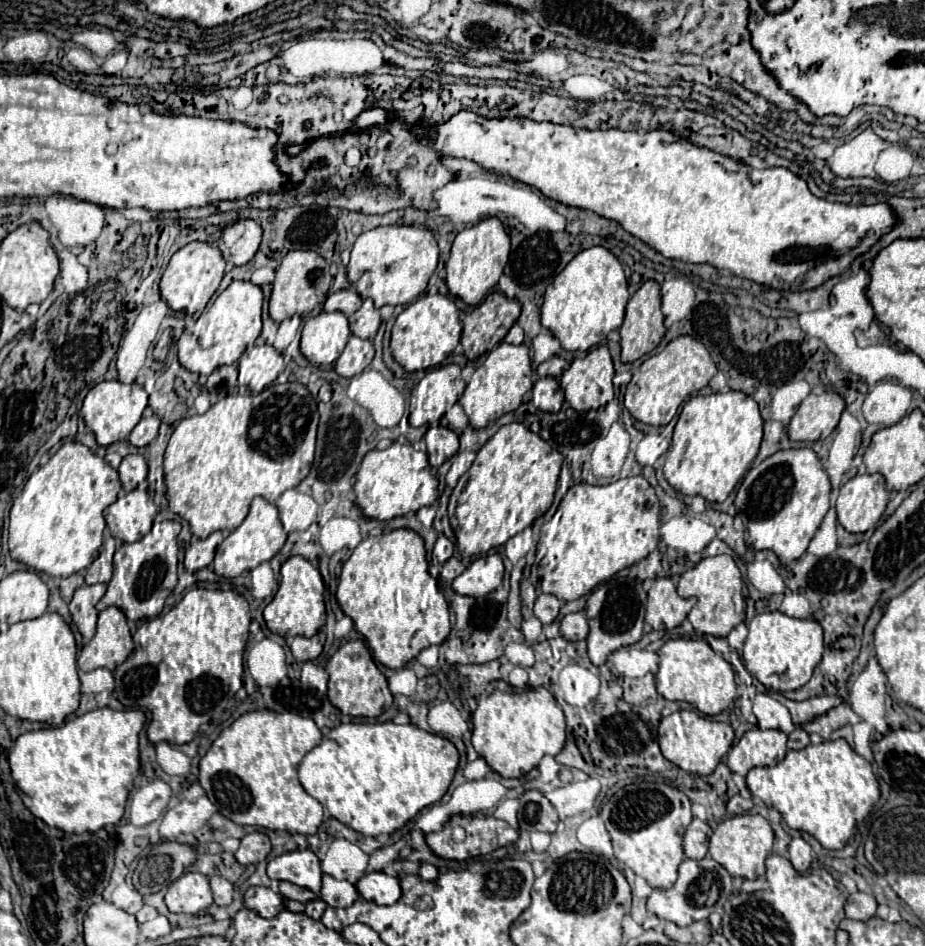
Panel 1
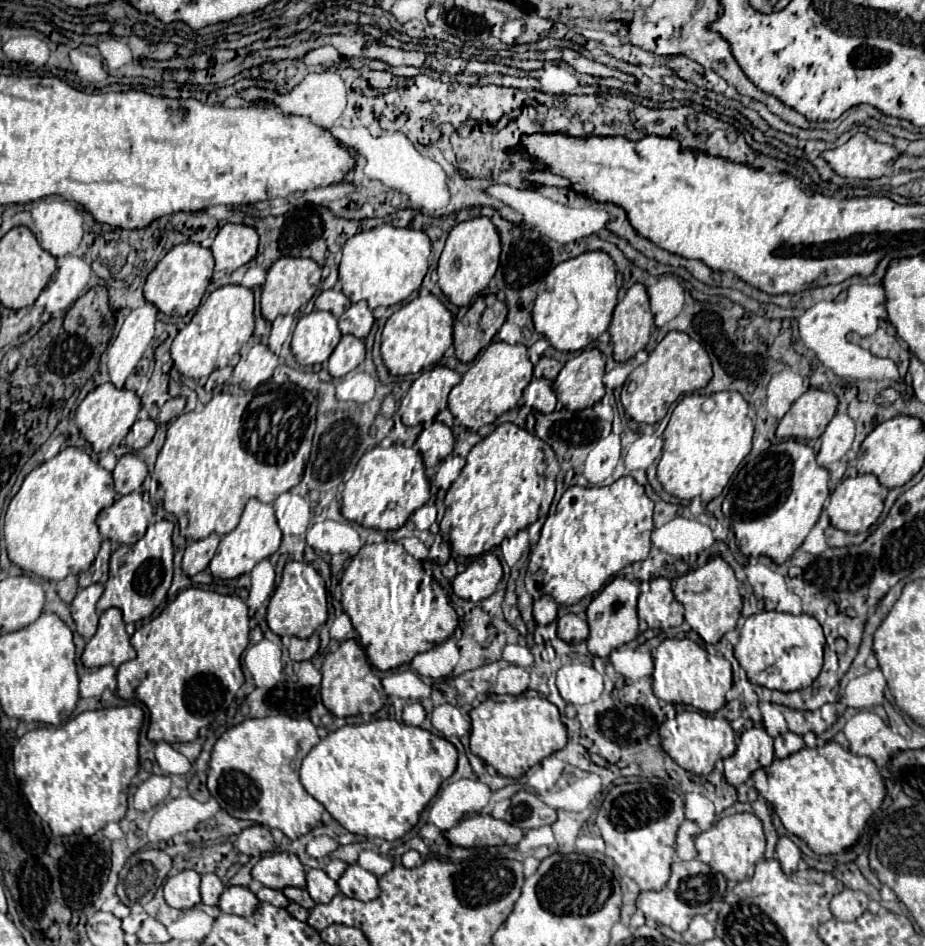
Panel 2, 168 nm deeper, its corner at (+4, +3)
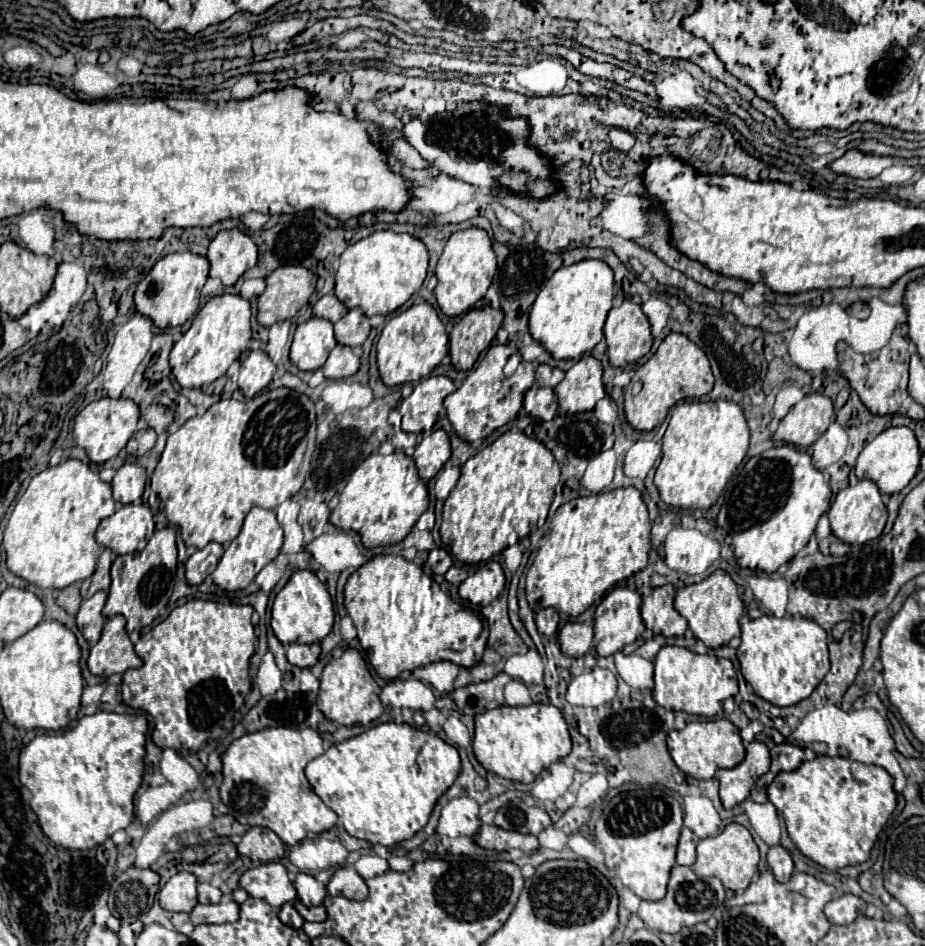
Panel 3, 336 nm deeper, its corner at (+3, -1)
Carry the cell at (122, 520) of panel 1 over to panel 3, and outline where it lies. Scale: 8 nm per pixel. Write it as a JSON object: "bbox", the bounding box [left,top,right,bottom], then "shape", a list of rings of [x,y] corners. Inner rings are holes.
{"bbox":[97,504,153,554],"shape":[[[125,504],[97,528],[97,542],[115,554],[141,552],[153,532],[153,514],[147,504]]]}

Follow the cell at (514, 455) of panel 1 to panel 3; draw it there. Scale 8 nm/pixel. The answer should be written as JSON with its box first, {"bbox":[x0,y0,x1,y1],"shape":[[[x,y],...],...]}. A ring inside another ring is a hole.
{"bbox":[441,430,559,564],"shape":[[[519,430],[505,432],[461,466],[461,478],[445,500],[441,540],[465,564],[501,554],[511,542],[531,534],[531,528],[543,526],[559,480],[559,464],[541,442]]]}

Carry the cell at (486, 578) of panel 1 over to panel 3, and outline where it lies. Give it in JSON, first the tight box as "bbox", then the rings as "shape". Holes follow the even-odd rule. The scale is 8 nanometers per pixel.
{"bbox":[459,560,505,606],"shape":[[[489,560],[465,582],[461,582],[459,596],[463,600],[469,600],[471,604],[485,606],[485,604],[491,604],[501,594],[503,588],[505,588],[503,568],[497,560]]]}

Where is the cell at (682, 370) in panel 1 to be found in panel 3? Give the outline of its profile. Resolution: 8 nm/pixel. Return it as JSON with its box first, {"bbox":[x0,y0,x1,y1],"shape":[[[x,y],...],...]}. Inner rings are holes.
{"bbox":[625,334,713,430],"shape":[[[669,334],[657,352],[635,370],[633,381],[640,383],[639,394],[627,392],[625,396],[625,418],[635,430],[653,430],[663,424],[671,406],[685,398],[699,398],[711,392],[713,374],[705,352],[691,342],[685,334]]]}

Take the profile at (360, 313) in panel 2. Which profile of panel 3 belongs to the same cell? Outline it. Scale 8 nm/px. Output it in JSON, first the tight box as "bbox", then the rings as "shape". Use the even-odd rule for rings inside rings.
{"bbox":[335,308,371,346],"shape":[[[361,308],[349,310],[337,324],[335,324],[335,340],[343,346],[361,346],[371,332],[369,318],[361,312]]]}

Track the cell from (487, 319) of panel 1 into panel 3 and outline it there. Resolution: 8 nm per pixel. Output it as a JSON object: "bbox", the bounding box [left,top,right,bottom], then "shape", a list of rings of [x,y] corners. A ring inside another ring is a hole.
{"bbox":[449,306,503,370],"shape":[[[491,306],[469,310],[449,334],[449,356],[455,370],[471,370],[501,328],[503,312]]]}

